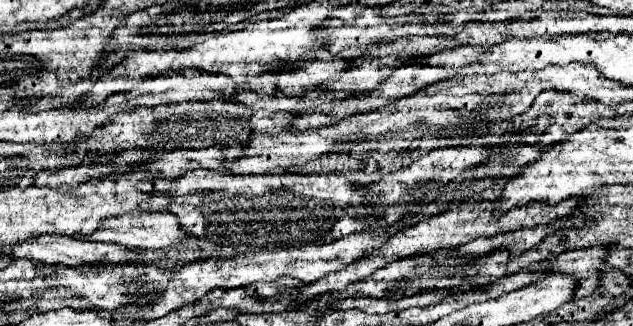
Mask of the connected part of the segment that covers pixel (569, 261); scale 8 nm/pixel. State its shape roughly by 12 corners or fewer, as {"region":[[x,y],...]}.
{"region":[[600,247],[566,251],[526,271],[570,275],[574,299],[598,287]]}

